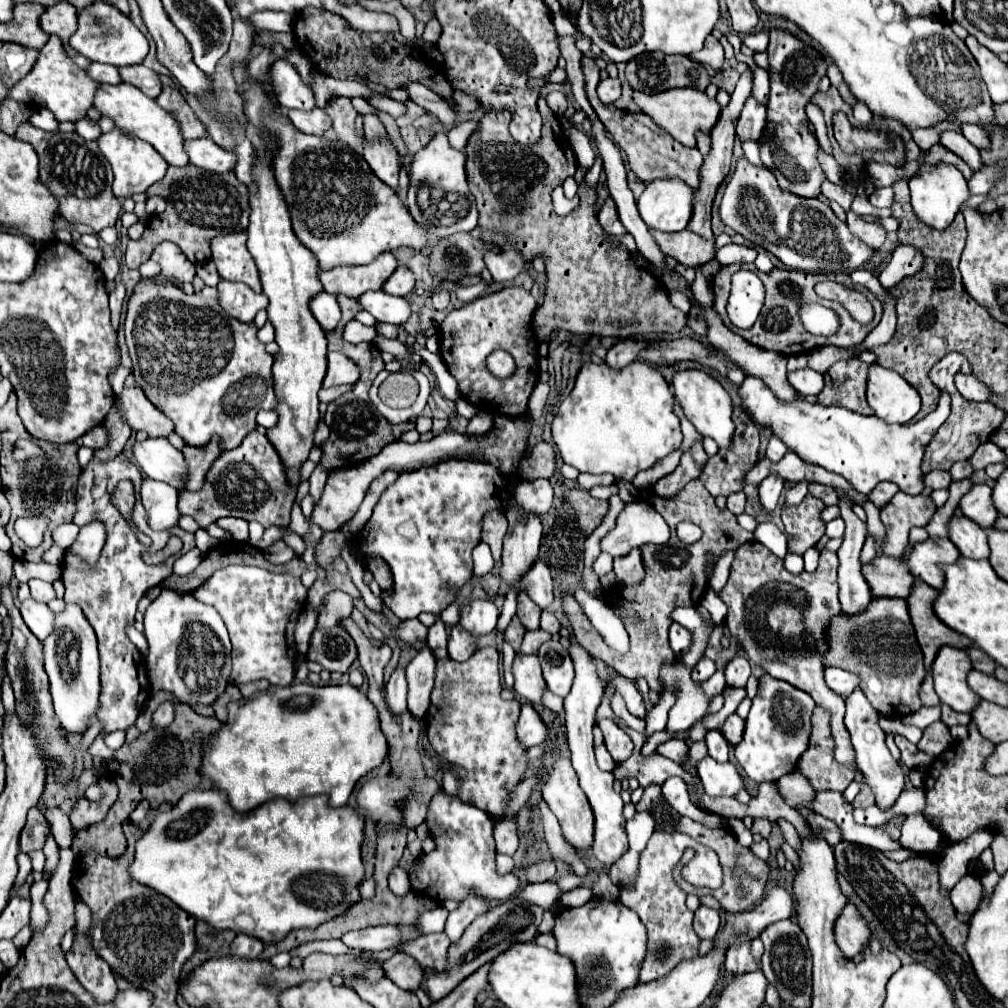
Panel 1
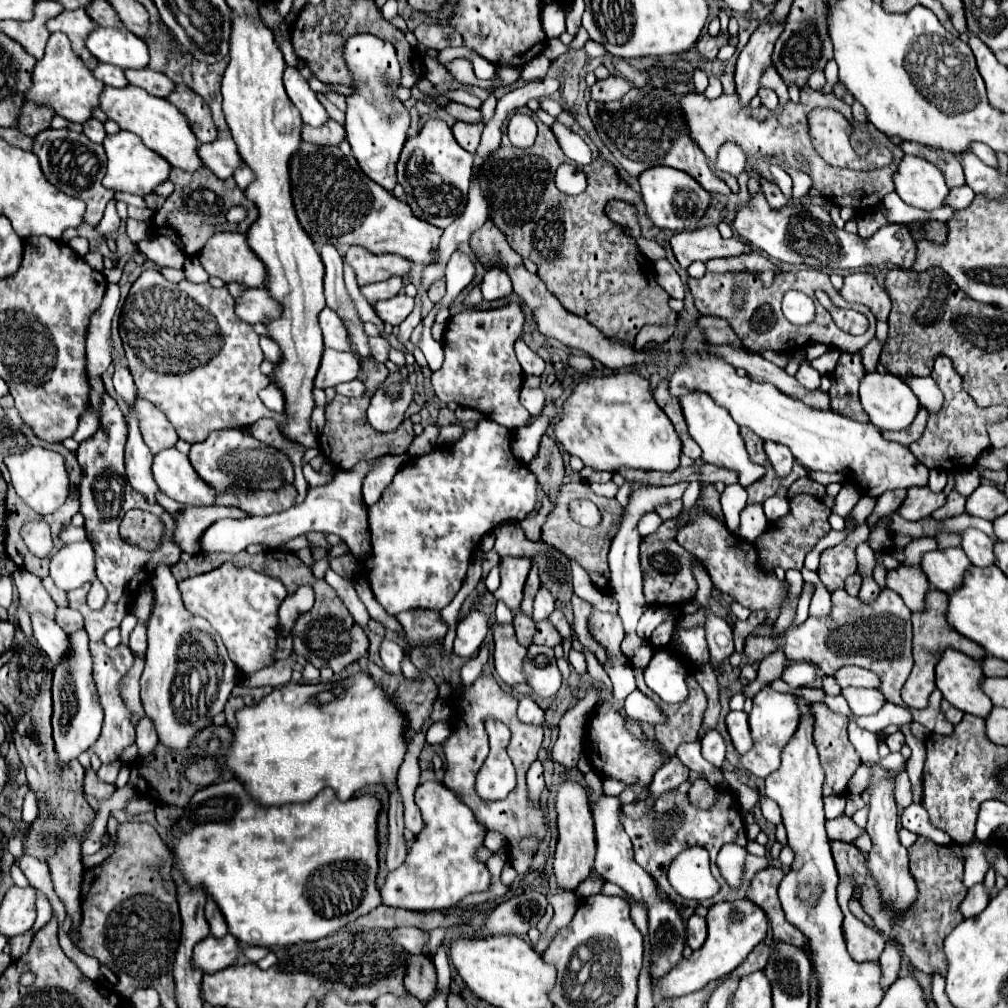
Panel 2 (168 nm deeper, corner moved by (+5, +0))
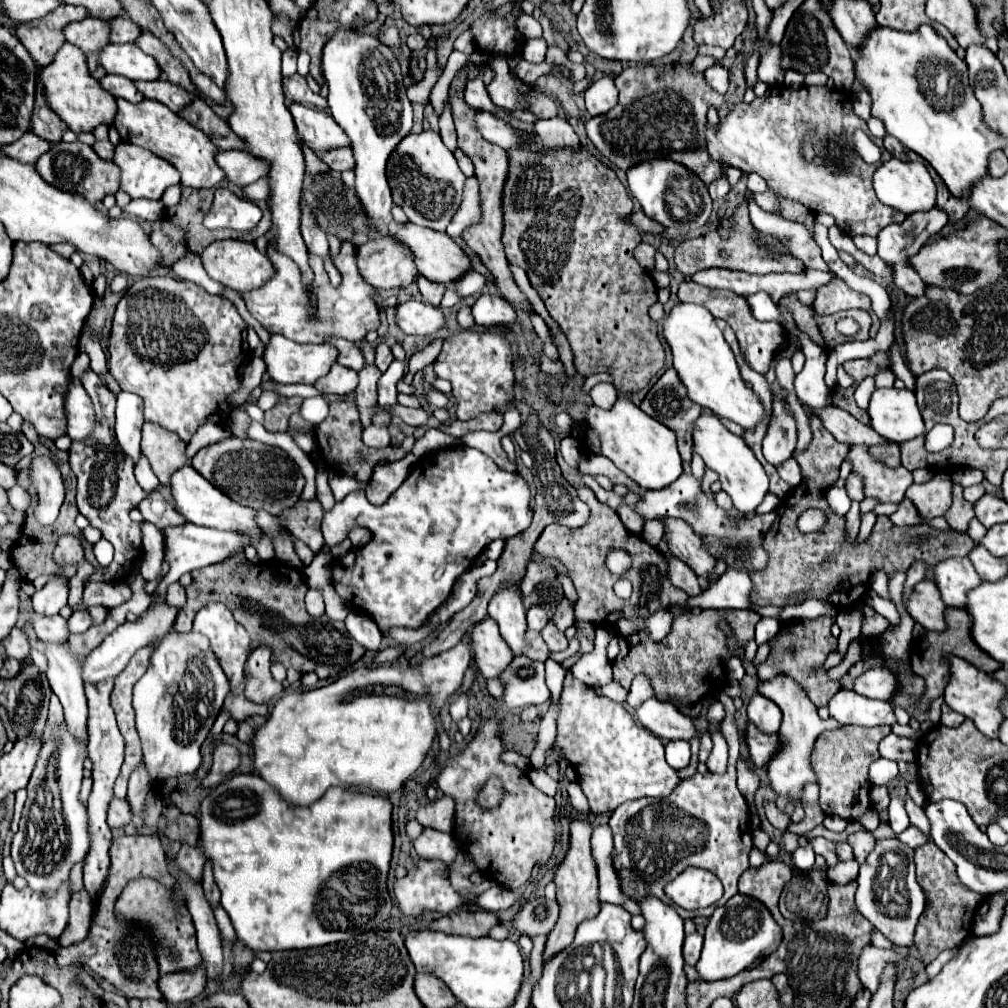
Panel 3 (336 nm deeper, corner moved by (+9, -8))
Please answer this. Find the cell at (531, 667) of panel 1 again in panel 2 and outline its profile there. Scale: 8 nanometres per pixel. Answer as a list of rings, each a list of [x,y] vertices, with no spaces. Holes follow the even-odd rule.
[[[492,623],[494,635],[494,667],[500,679],[508,685],[516,685],[524,681],[522,675],[522,659],[526,657],[526,647],[516,641],[512,623]]]

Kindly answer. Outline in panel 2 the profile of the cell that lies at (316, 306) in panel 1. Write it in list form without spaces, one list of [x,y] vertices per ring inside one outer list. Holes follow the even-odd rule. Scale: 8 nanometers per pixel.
[[[324,307],[318,319],[320,319],[322,333],[324,333],[324,347],[336,349],[336,351],[352,351],[348,331],[344,323],[338,319],[338,315],[334,315],[334,311]]]

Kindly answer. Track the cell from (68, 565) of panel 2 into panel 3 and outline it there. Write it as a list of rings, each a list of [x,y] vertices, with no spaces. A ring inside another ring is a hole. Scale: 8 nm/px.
[[[52,575],[52,579],[44,585],[42,591],[32,595],[34,609],[44,615],[54,615],[58,613],[68,599],[68,577],[66,575]]]

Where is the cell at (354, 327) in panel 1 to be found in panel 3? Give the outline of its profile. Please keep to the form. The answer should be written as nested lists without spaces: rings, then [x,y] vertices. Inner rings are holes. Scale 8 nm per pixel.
[[[380,343],[380,345],[376,347],[376,367],[384,373],[384,371],[388,369],[388,365],[392,363],[392,359],[394,359],[394,355],[392,355],[390,347],[388,347],[386,343]]]

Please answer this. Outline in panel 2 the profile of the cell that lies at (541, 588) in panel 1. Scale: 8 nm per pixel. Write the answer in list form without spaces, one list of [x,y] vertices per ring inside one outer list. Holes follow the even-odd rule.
[[[542,587],[542,589],[538,591],[538,595],[536,595],[536,599],[534,599],[534,615],[532,615],[532,619],[534,619],[534,621],[544,621],[544,619],[550,617],[552,611],[554,611],[554,599],[552,599],[552,595]]]

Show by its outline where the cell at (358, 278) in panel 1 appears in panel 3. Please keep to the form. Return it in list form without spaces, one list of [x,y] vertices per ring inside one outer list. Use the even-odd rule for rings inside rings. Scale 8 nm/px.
[[[376,237],[358,247],[358,271],[376,289],[408,287],[418,275],[410,251],[394,239]]]

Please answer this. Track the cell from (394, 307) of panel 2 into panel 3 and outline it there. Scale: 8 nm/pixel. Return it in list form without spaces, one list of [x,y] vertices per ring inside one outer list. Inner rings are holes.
[[[406,301],[396,307],[396,325],[406,335],[432,335],[444,327],[444,313],[420,301]]]

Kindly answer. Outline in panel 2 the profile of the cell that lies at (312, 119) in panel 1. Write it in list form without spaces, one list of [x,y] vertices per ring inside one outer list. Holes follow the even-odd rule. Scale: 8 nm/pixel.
[[[330,119],[330,123],[322,125],[322,127],[310,127],[304,125],[302,129],[302,139],[306,143],[312,145],[326,145],[326,147],[338,147],[346,137],[346,131],[340,123],[336,123],[334,119]]]

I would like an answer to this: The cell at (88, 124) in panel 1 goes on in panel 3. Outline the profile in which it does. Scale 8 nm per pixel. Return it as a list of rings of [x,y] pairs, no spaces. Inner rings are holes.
[[[104,139],[104,141],[96,141],[92,147],[94,147],[94,151],[96,151],[102,159],[106,159],[106,161],[108,161],[108,159],[112,159],[114,145],[112,145],[108,139]]]

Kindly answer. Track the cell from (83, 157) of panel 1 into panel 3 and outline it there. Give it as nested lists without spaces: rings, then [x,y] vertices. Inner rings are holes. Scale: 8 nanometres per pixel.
[[[80,141],[54,143],[54,147],[40,155],[40,159],[36,161],[36,171],[46,183],[62,191],[82,195],[94,207],[98,207],[106,195],[114,195],[118,191],[118,167],[110,161],[100,159],[90,145],[84,145]]]

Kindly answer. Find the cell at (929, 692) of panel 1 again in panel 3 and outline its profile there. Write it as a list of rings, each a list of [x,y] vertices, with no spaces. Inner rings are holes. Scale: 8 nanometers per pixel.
[[[948,607],[944,611],[944,619],[946,619],[946,629],[940,631],[940,633],[930,633],[926,631],[922,641],[918,641],[918,647],[916,647],[916,653],[912,653],[912,669],[916,675],[920,675],[926,683],[926,689],[918,701],[918,709],[922,711],[928,711],[930,703],[938,697],[942,697],[944,693],[944,687],[946,687],[946,681],[948,681],[948,657],[946,653],[952,653],[952,655],[958,655],[966,661],[970,661],[974,667],[978,667],[980,671],[986,671],[986,673],[994,673],[1000,663],[990,659],[990,655],[982,653],[982,649],[972,641],[970,637],[970,615],[966,613],[966,609],[956,609],[956,607]]]

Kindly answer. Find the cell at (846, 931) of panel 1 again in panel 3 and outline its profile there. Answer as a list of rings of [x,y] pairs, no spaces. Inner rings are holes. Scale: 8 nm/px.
[[[874,945],[862,947],[862,953],[858,957],[858,977],[866,989],[872,993],[878,987],[878,979],[882,975],[882,969],[886,963],[896,963],[898,973],[904,969],[904,957],[896,951],[886,951],[886,949],[876,949]]]

